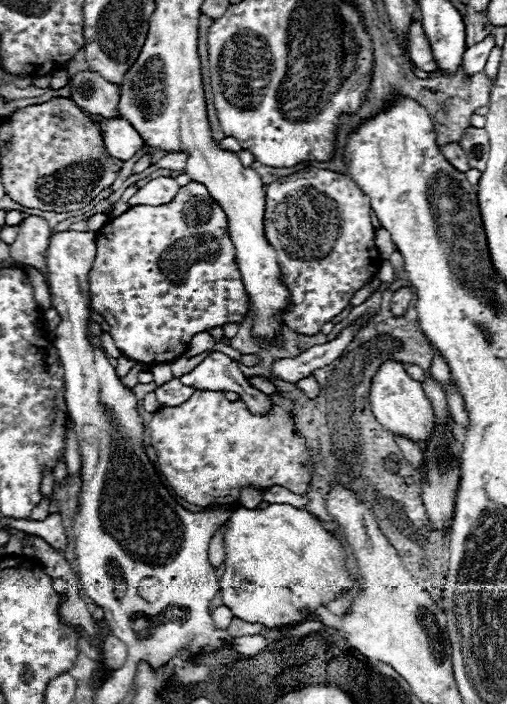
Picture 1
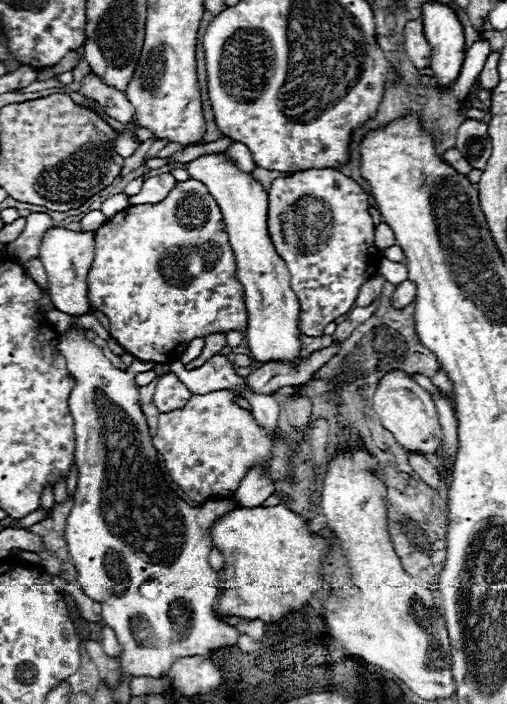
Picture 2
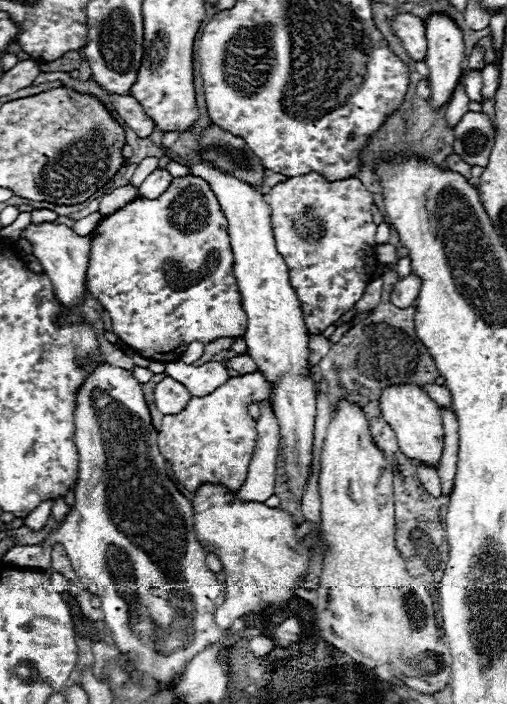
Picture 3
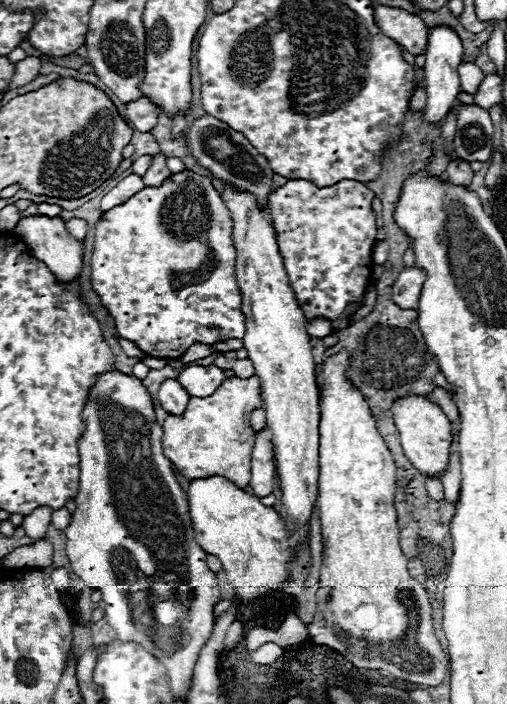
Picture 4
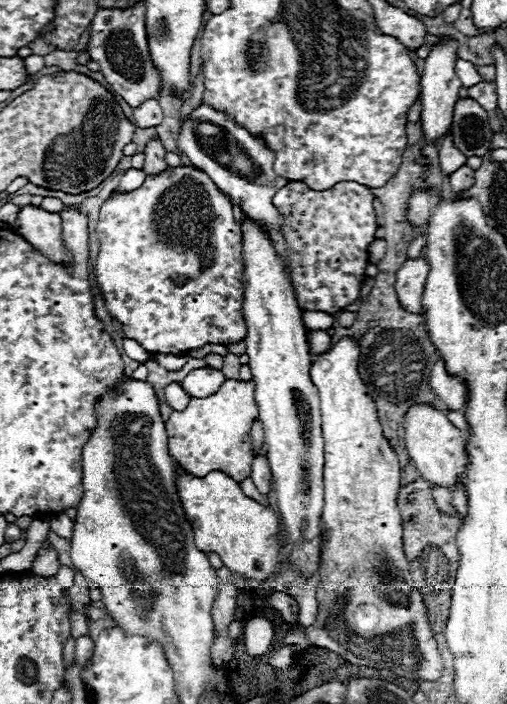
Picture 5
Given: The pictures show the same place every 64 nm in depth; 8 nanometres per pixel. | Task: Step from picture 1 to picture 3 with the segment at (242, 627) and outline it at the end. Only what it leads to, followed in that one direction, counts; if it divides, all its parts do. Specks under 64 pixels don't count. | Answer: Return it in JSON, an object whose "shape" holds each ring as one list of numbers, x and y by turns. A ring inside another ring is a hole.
{"shape":[[260,634,260,636,254,636,254,638,250,638,248,640,248,648,256,654,256,656,266,656,270,650,272,650,272,640,268,638,268,636,264,636,264,634]]}

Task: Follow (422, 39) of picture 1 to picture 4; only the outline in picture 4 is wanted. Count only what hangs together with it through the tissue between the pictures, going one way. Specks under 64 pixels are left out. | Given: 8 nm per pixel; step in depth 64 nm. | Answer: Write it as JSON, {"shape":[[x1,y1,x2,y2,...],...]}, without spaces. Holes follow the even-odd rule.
{"shape":[[378,6,376,24,380,30,396,40,406,52,418,56,424,54,428,44,428,26,416,16,400,8]]}

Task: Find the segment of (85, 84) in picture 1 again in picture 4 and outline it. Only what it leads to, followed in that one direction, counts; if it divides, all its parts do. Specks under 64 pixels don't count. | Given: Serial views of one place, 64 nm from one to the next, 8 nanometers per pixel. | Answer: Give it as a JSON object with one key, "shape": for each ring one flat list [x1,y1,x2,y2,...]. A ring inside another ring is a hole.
{"shape":[[140,98,126,102,124,120,138,132,150,132,158,124,158,112,146,98]]}

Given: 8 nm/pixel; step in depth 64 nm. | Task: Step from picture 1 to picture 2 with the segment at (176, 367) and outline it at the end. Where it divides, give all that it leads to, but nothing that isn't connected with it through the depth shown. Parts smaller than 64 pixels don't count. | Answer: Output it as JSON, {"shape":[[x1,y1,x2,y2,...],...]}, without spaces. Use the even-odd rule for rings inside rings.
{"shape":[[224,332,210,334,210,336,206,338,204,352,202,352,202,354,200,354,196,360,188,362,188,364,186,364,186,370,194,370,194,368,202,366,202,362,206,362,206,360,208,360,208,358,212,358,214,354,218,354,218,352,220,352,224,346,226,346,226,334,224,334]]}

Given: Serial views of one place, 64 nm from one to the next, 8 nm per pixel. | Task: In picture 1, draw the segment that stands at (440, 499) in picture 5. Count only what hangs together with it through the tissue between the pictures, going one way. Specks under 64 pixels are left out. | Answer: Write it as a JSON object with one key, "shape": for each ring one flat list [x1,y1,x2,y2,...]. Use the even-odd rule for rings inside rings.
{"shape":[[394,434,394,442,396,442,396,446,400,448,400,452,404,454,404,458,406,458,414,468,420,468,420,464,422,464,422,452,420,452,418,444,414,444,412,440,408,440,406,436,400,436,400,434]]}

